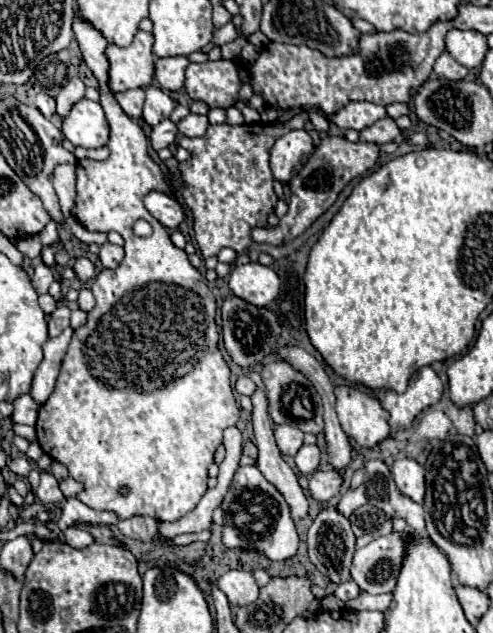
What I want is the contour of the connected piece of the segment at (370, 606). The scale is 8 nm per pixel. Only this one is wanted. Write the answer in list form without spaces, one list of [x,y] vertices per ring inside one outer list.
[[[360,592],[358,598],[346,602],[350,610],[380,610],[384,612],[392,602],[392,594],[382,594],[382,596],[372,596],[368,592]]]

